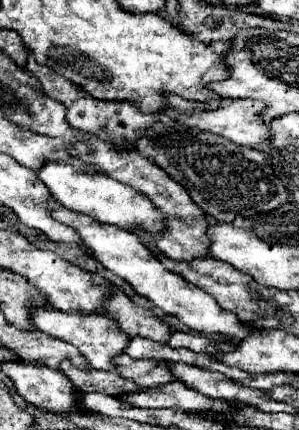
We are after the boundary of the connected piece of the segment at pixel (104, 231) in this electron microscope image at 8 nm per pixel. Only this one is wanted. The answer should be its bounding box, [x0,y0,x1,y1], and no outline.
[50,205,252,339]

